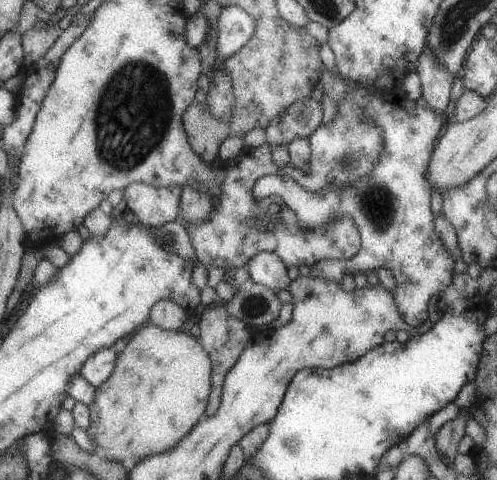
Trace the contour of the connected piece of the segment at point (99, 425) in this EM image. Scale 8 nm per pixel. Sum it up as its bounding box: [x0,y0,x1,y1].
[87,322,212,463]

